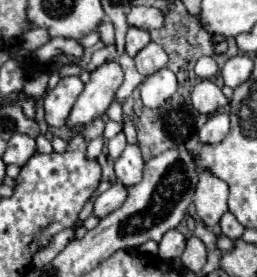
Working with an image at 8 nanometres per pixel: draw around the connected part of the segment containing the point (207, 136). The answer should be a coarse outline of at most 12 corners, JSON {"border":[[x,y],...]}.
{"border":[[214,112],[200,128],[200,142],[220,142],[230,130],[228,114]]}

